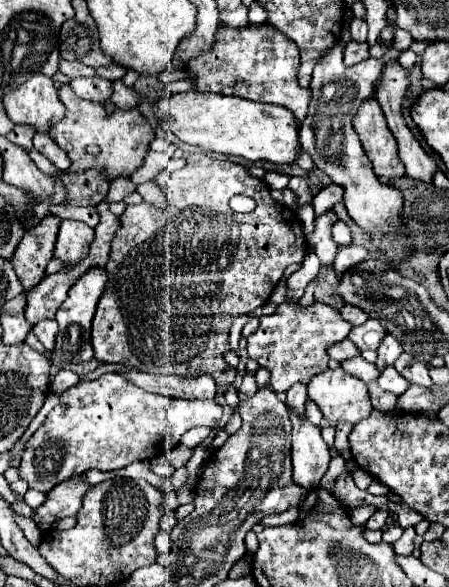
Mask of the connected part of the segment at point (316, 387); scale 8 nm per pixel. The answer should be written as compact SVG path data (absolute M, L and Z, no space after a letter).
M343 368L315 374L307 384L307 394L319 406L323 418L333 424L341 420L357 424L373 412L365 382Z

